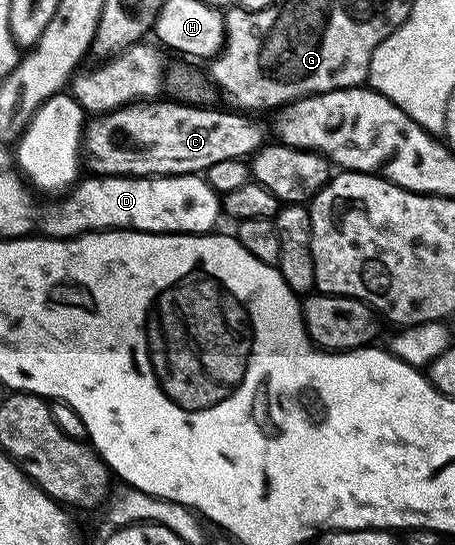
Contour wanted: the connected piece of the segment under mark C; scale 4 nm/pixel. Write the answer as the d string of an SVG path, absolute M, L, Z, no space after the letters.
M156 98L146 102L126 104L123 108L118 108L112 112L105 112L88 119L83 129L83 147L81 149L81 156L85 161L86 171L97 176L189 176L192 174L203 174L206 173L209 166L213 166L213 162L225 162L225 158L237 158L238 160L250 158L265 143L263 128L251 117L254 115L244 114L239 110L218 112L215 108L207 108L211 106L196 106L190 102L176 102L174 99L172 99L173 101L163 99Z

